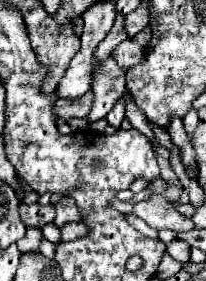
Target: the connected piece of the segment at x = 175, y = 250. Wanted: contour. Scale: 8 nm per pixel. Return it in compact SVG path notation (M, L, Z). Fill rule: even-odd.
M174 239L174 241L168 243L168 255L184 265L184 263L190 261L190 245L186 245L186 243Z

